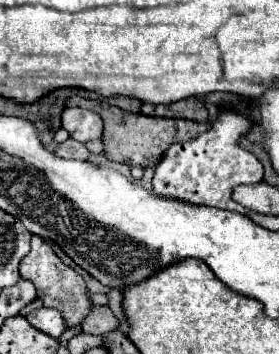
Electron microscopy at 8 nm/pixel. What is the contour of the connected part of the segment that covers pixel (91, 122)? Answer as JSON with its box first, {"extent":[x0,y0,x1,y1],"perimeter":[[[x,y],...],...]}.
{"extent":[63,107,103,143],"perimeter":[[[73,107],[63,111],[63,129],[69,131],[71,139],[87,143],[91,139],[101,139],[103,121],[95,111]]]}

